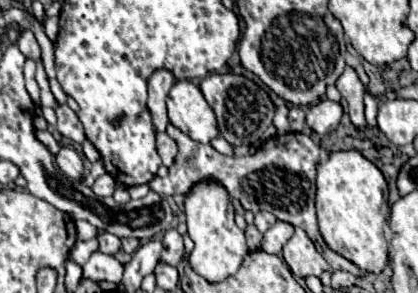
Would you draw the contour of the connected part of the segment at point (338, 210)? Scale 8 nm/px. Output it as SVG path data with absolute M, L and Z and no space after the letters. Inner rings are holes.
M358 151L330 153L328 161L318 165L316 189L318 189L316 191L318 225L326 245L368 273L382 273L388 265L388 241L384 237L384 225L390 207L388 207L388 185L384 181L384 175L378 171L378 167Z

